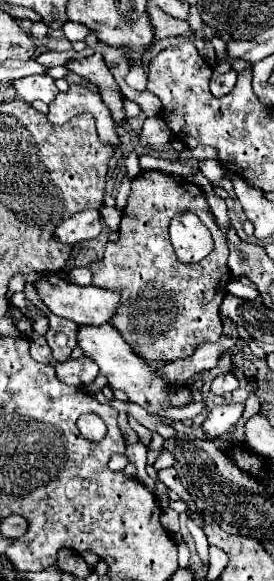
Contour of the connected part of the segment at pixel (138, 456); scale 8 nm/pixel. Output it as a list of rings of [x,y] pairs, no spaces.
[[[142,443],[128,445],[128,459],[136,467],[136,479],[140,479],[154,493],[156,491],[156,481],[146,475],[146,455],[148,455],[148,451]]]

